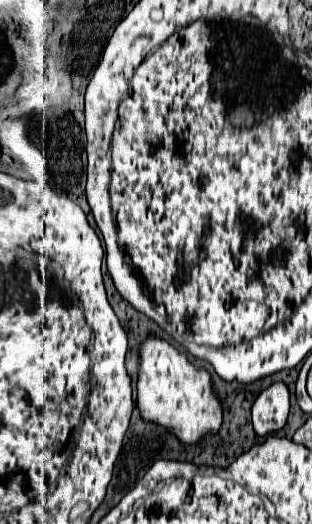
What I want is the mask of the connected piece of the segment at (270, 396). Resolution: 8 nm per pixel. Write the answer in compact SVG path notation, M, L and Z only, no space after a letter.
M273 383L253 403L253 427L257 435L269 435L287 423L289 389L285 383Z

